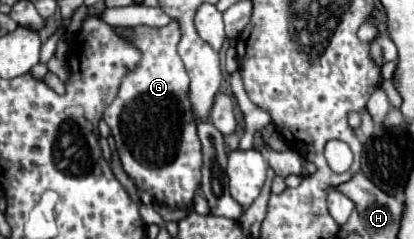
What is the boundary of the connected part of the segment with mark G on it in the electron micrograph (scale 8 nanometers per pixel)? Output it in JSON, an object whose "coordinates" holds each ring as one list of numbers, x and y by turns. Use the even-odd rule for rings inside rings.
{"coordinates":[[171,22,163,28,135,26,131,30,115,28,115,32,131,46,139,48,141,52,139,64,123,78,117,98,107,106,103,114,115,138,123,170,129,174,135,186,143,192,149,192,157,204,167,204,171,208,189,208,195,186,201,180,203,154,201,154,201,142,197,136,197,124,189,106,189,76,177,54,177,44,181,36,179,28,175,22]]}

